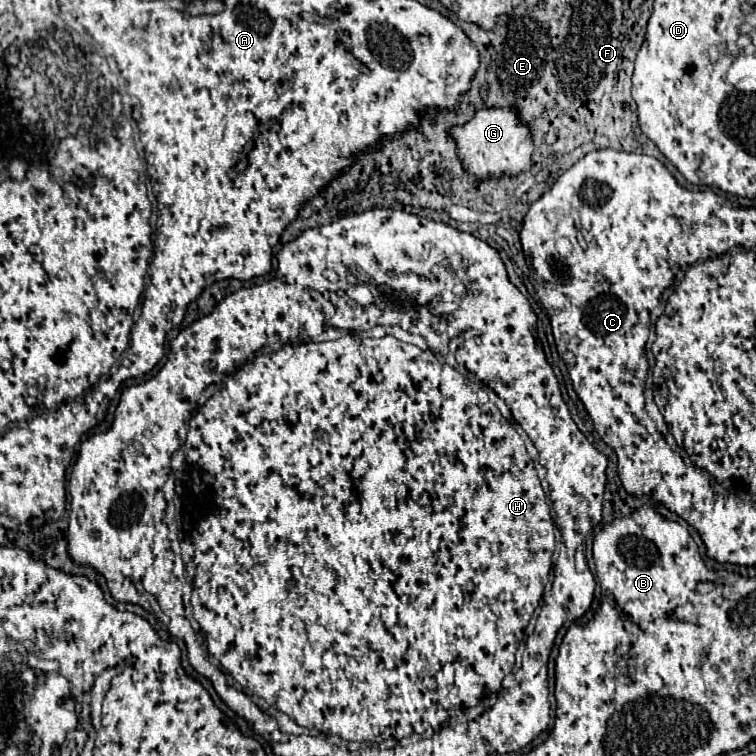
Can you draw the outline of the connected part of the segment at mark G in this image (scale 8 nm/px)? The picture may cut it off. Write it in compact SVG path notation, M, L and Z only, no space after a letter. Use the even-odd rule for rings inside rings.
M480 109L474 119L462 127L454 127L452 137L458 145L458 157L462 159L466 171L478 179L518 175L530 169L532 141L530 129L524 127L512 109Z

